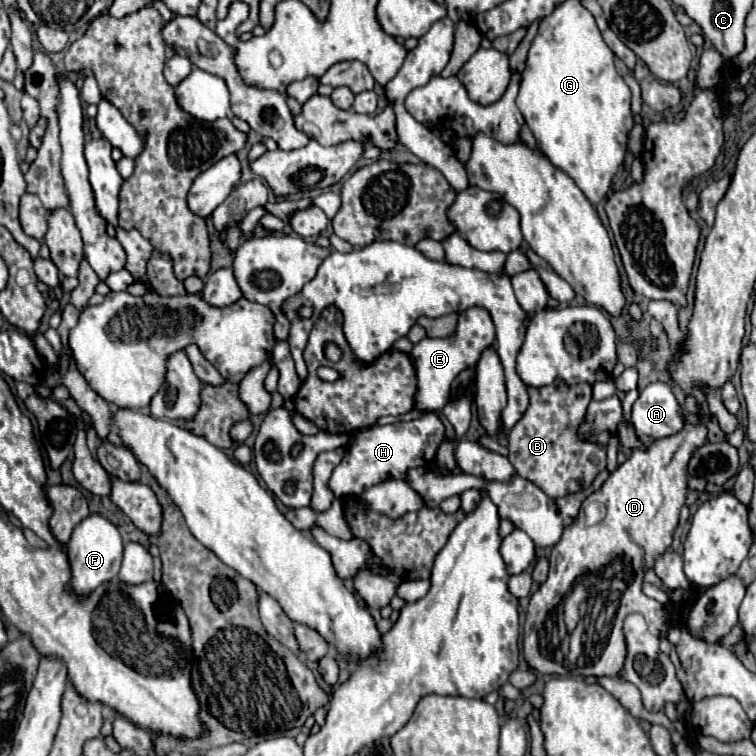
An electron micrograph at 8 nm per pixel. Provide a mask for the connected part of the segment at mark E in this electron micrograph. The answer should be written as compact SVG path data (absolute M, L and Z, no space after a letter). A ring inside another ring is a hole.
M471 307L459 313L459 323L453 335L445 339L431 339L431 337L421 339L411 351L411 359L417 371L415 409L417 411L441 411L449 403L453 379L461 371L473 369L479 363L481 353L489 349L493 343L495 343L495 327L493 327L489 313L481 307Z

